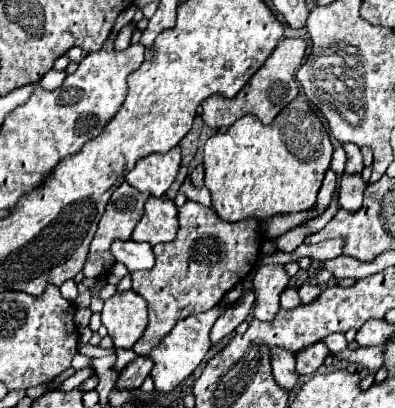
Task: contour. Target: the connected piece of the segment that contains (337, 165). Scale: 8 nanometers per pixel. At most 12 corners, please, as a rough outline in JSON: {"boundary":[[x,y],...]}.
{"boundary":[[345,150],[333,152],[331,170],[343,174],[345,168]]}

